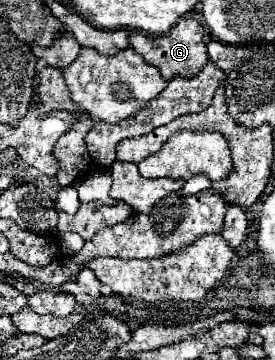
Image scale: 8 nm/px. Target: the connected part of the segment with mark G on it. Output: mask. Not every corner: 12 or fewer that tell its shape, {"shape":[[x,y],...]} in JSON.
{"shape":[[181,18],[161,38],[129,34],[129,46],[165,80],[209,62],[205,30]]}

